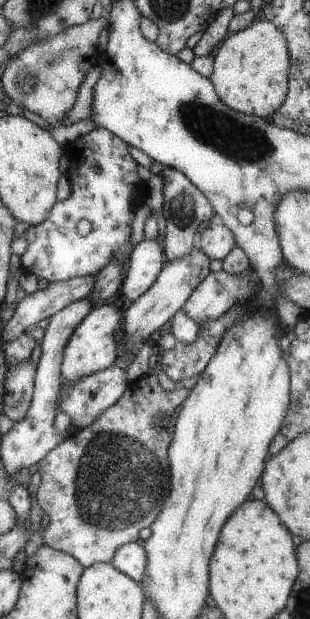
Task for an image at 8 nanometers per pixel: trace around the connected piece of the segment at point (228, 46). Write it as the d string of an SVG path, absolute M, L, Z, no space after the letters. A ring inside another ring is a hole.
M268 21L252 22L248 28L223 39L213 52L209 80L222 104L235 112L270 119L285 100L290 66L284 36Z

